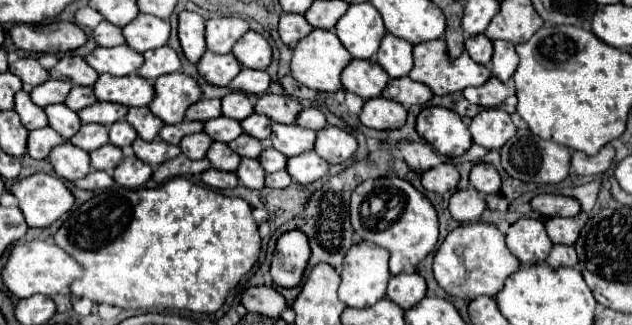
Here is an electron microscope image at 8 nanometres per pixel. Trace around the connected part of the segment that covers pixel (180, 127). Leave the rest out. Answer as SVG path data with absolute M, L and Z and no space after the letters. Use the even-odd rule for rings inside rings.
M181 121L177 125L163 125L163 129L159 131L159 139L163 139L165 143L177 145L181 141L181 137L185 137L189 133L199 133L199 131L203 131L203 123L199 123L199 121Z

